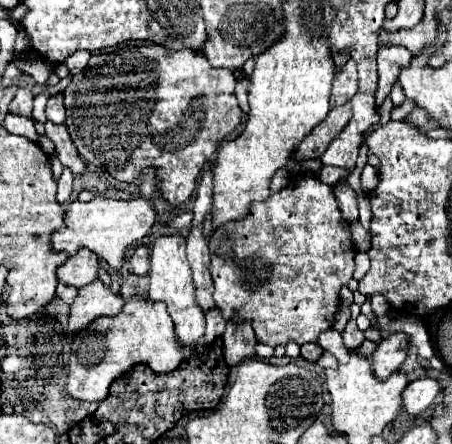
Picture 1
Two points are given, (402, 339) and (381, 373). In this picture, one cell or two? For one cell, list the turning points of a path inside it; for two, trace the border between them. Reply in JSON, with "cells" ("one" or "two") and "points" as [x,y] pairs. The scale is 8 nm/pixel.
{"cells":"one","points":[[396,341],[380,352]]}

